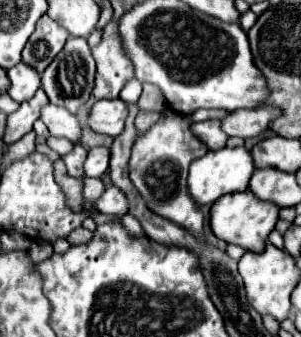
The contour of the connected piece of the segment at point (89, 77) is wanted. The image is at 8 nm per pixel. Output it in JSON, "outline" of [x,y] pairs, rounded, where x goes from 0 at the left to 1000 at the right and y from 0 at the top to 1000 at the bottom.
{"outline":[[[233,110],[213,145],[193,157],[193,169],[140,217],[140,258],[166,306],[219,318],[233,335],[252,335],[292,300],[312,264],[312,223],[319,223],[319,187],[306,175],[286,110]]]}

